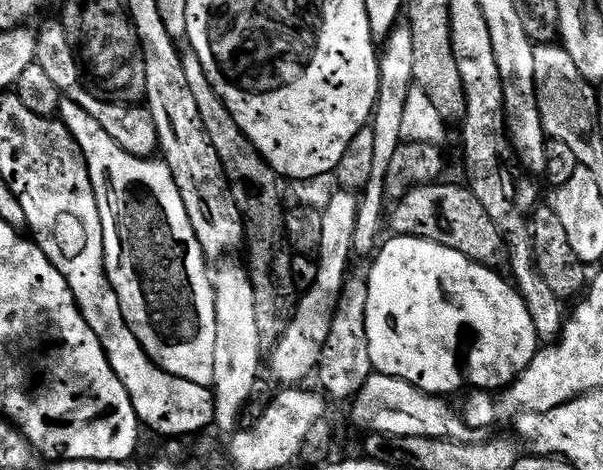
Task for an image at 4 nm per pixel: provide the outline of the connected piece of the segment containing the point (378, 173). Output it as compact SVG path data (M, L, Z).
M396 25L391 35L382 44L379 56L379 92L375 102L375 114L369 124L373 129L372 175L360 190L358 200L357 225L354 226L352 252L356 255L372 256L377 249L377 237L384 226L387 198L384 193L385 179L388 177L389 161L397 153L401 137L401 121L405 114L405 97L415 81L413 73L413 33L406 25Z

